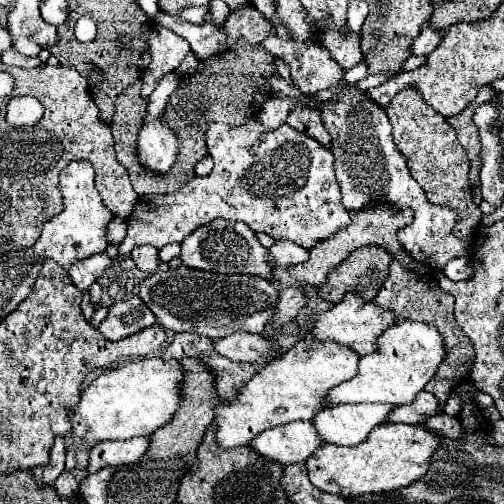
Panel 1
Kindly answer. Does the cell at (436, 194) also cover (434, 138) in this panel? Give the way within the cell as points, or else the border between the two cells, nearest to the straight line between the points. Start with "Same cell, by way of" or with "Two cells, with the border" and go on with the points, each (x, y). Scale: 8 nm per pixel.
Same cell, by way of (434, 165)

